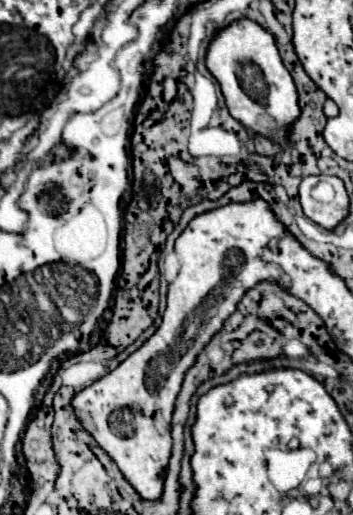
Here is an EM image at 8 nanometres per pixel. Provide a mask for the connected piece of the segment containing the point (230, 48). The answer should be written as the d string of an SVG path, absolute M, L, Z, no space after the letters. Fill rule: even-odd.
M242 18L216 30L206 50L206 68L218 80L230 114L250 132L286 142L286 128L298 118L298 94L274 36L256 20Z

